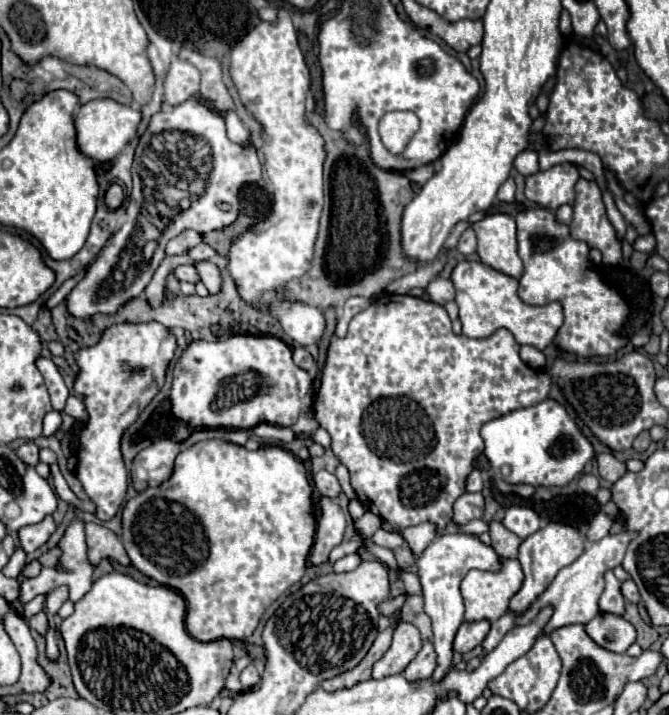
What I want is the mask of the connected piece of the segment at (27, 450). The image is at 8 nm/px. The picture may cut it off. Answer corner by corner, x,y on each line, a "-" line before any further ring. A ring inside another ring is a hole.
27,442
27,444
21,444
15,454
29,466
35,466
39,462
39,446
33,444
33,442

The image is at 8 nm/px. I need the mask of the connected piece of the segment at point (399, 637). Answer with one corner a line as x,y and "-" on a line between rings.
399,622
393,632
393,642
385,656
373,666
373,678
385,678
393,674
401,674
405,666
417,656
421,650
421,636
417,626

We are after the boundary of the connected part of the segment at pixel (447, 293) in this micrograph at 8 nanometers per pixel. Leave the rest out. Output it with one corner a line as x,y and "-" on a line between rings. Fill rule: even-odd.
437,278
437,280
429,282
429,286
425,288
425,294
427,294
427,300
431,300
435,304
447,304
455,298
455,288
453,288
451,280

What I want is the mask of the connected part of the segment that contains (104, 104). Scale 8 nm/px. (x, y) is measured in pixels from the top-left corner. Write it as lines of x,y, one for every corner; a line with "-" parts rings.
111,98
91,100
91,102
83,104
75,116
79,150
95,162
113,160
137,136
139,124
141,124
141,110
135,110
127,104
119,104

